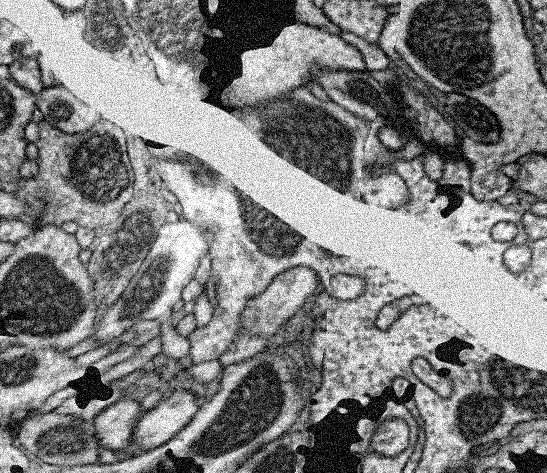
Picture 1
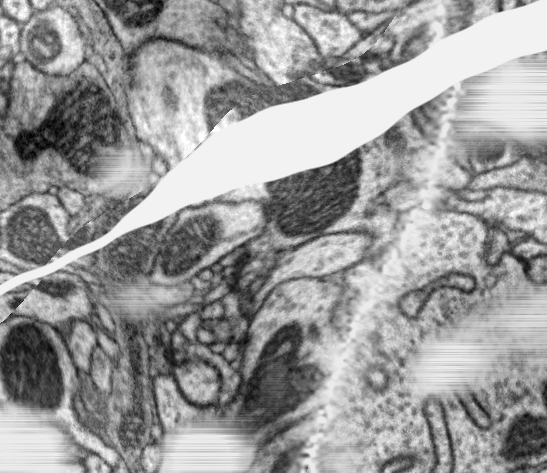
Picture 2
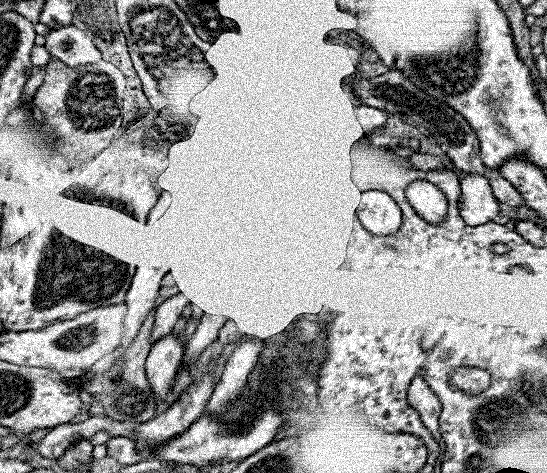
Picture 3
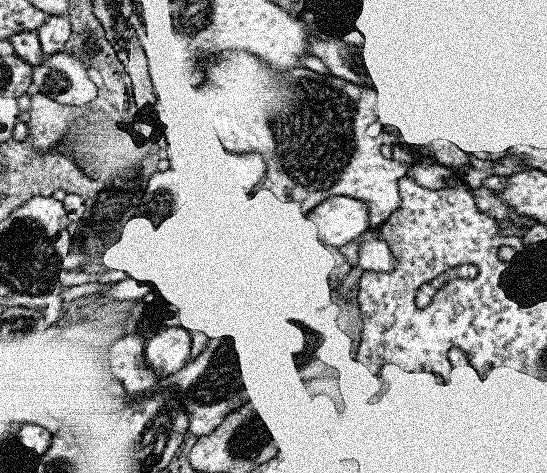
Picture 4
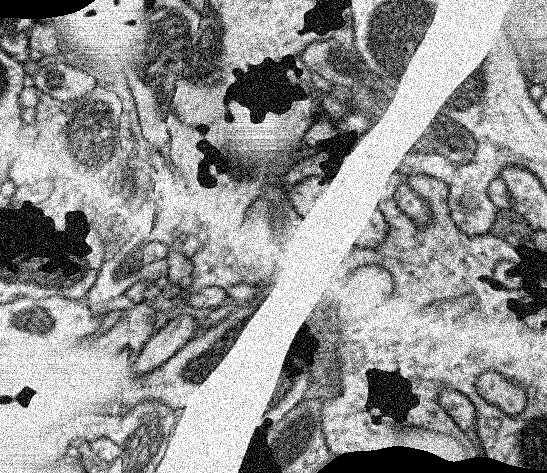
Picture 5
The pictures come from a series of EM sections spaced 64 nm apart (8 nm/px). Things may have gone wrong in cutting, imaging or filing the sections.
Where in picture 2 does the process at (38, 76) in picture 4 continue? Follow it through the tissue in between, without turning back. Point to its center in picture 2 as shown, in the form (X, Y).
(51, 39)

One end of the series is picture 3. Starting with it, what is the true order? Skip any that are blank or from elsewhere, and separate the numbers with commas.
3, 5, 1, 4, 2

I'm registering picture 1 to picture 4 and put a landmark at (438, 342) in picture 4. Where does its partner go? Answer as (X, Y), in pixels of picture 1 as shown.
(400, 355)

